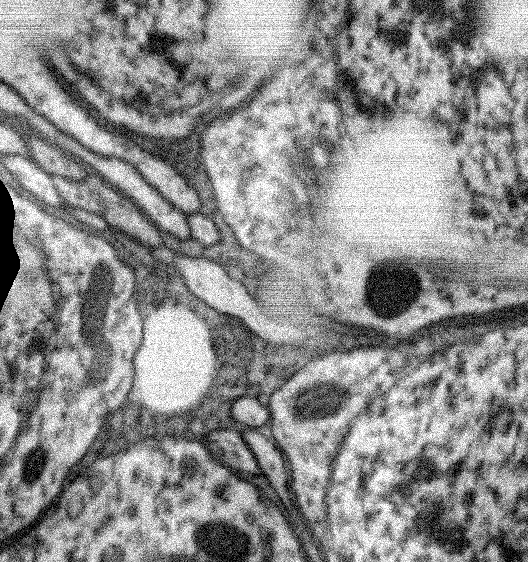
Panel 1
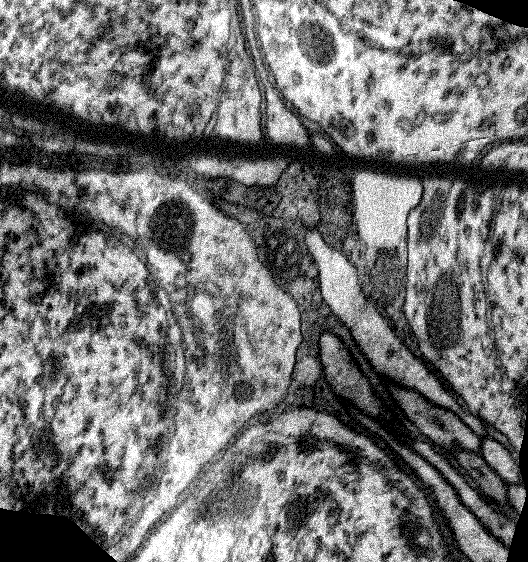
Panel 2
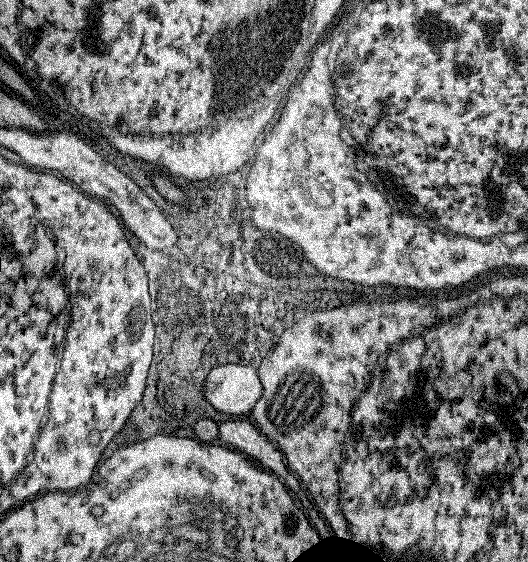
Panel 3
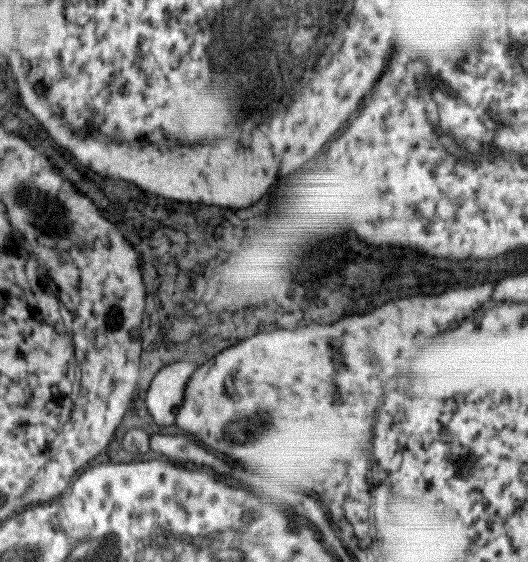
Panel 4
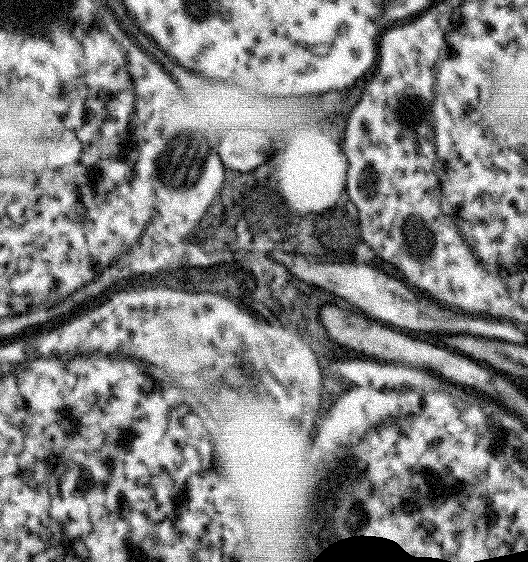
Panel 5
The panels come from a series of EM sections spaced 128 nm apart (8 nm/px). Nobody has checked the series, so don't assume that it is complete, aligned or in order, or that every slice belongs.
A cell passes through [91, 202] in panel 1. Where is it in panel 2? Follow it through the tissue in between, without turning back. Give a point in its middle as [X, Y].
[447, 431]

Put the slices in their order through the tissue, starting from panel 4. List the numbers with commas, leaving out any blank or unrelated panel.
4, 3, 5, 2, 1

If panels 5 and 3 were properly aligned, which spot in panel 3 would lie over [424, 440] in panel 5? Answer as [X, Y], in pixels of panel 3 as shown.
[158, 103]

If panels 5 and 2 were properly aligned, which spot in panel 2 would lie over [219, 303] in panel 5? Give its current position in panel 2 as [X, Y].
[236, 244]

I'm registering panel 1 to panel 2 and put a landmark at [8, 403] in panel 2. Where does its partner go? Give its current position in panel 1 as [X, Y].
[494, 83]

